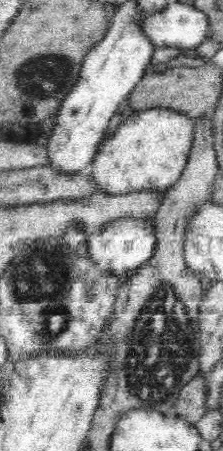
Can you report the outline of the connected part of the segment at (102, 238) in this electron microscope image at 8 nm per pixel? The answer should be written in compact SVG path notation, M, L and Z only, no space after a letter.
M118 218L104 225L104 231L98 235L88 237L90 257L94 257L95 267L103 275L114 275L123 278L143 263L146 263L156 249L156 234L154 225L150 220L138 218Z

